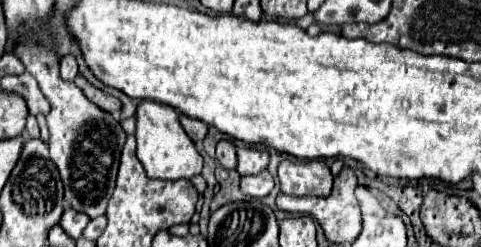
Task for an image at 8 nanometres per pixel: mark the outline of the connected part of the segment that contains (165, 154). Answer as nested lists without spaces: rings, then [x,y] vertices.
[[[144,100],[136,112],[136,156],[142,162],[148,178],[158,180],[180,180],[180,178],[194,178],[202,172],[202,156],[198,154],[194,142],[188,138],[184,128],[180,126],[178,112],[170,106]]]

